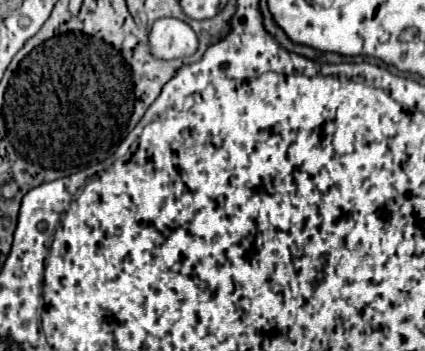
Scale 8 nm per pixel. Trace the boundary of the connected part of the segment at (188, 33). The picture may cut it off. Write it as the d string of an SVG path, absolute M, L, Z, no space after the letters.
M160 18L154 22L150 32L152 54L164 60L192 56L198 50L196 32L182 20Z

